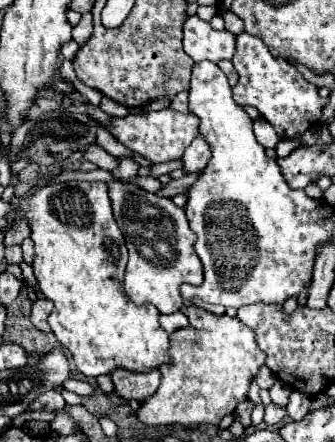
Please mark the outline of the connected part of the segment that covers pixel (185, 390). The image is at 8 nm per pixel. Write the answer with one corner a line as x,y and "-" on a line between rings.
184,305
182,313
190,319
190,327
170,335
170,363
160,365
162,385
150,399
140,403
136,413
142,425
218,425
226,413
234,413
238,401
246,399
250,379
264,365
266,355
258,349
254,331
236,317
216,317
194,305

